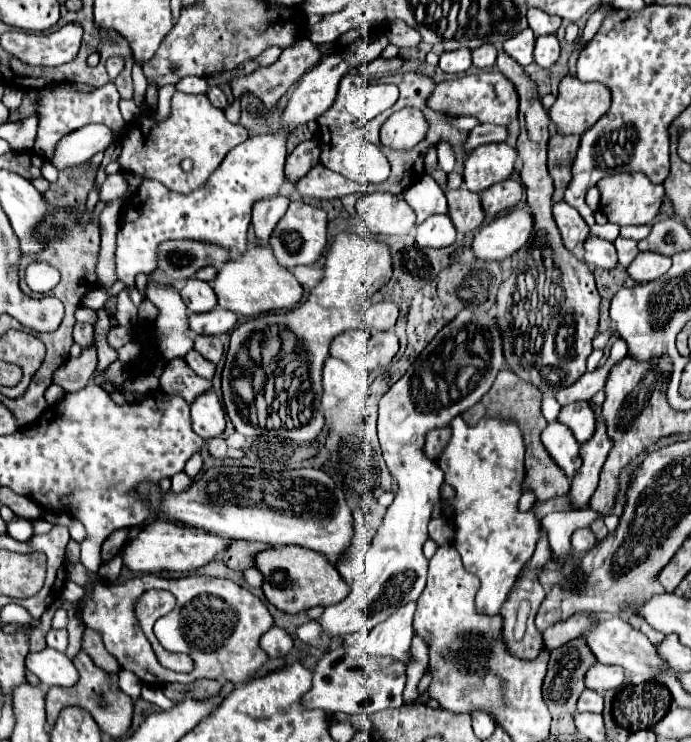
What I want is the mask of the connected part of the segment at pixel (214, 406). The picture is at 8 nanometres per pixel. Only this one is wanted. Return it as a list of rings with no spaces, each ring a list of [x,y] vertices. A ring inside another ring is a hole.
[[[214,391],[202,393],[192,403],[192,427],[202,439],[220,437],[224,433],[226,413]]]

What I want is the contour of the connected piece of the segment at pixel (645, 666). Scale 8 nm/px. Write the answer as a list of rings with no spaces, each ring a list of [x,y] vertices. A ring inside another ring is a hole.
[[[614,617],[610,621],[602,621],[598,627],[594,627],[584,637],[586,637],[586,643],[590,643],[590,649],[596,653],[596,659],[600,663],[624,667],[624,685],[638,685],[642,683],[642,677],[654,679],[668,669],[666,661],[656,653],[656,647],[648,641],[648,637],[642,635],[640,631],[636,631],[630,623],[626,623],[620,617]]]

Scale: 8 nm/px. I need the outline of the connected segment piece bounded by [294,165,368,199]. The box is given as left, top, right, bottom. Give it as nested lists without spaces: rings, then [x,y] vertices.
[[[324,165],[312,167],[310,173],[302,177],[300,181],[296,181],[294,185],[300,189],[304,197],[310,197],[310,199],[336,199],[336,197],[344,197],[350,193],[368,191],[364,185],[348,181],[346,177],[326,169]]]

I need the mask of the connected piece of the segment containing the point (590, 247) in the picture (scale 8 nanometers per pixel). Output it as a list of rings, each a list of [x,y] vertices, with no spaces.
[[[588,237],[584,243],[586,249],[586,263],[602,269],[614,269],[618,265],[616,257],[616,247],[610,241],[598,239],[598,237]]]

